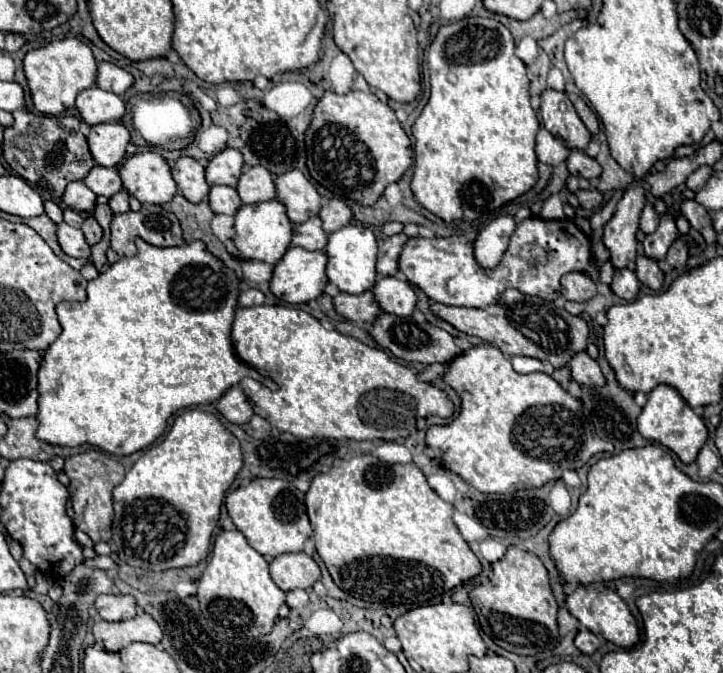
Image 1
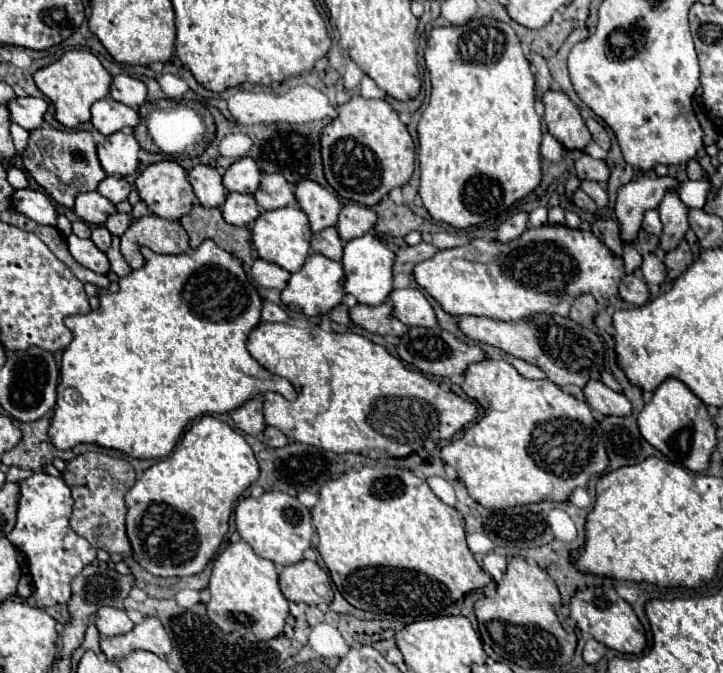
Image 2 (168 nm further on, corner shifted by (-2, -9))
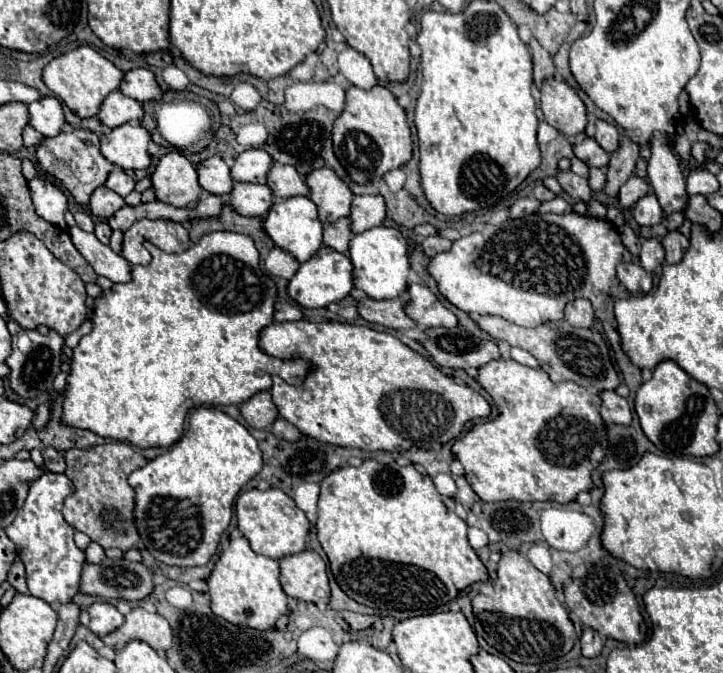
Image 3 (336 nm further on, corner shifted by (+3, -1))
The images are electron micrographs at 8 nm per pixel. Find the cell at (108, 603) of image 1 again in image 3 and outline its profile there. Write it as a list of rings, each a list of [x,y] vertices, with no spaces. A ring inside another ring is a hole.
[[[103,601],[93,603],[93,605],[87,609],[87,613],[89,613],[89,617],[91,617],[89,629],[91,629],[95,635],[99,635],[99,637],[103,637],[103,635],[115,631],[115,629],[121,627],[123,621],[125,621],[125,617],[117,611],[115,605],[103,603]]]

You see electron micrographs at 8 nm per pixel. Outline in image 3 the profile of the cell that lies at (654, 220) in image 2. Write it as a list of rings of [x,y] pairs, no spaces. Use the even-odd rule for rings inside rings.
[[[649,193],[643,199],[639,199],[633,207],[633,217],[639,225],[647,225],[647,227],[653,227],[653,225],[661,223],[663,211],[661,211],[661,205],[659,205],[657,197],[653,193]]]

